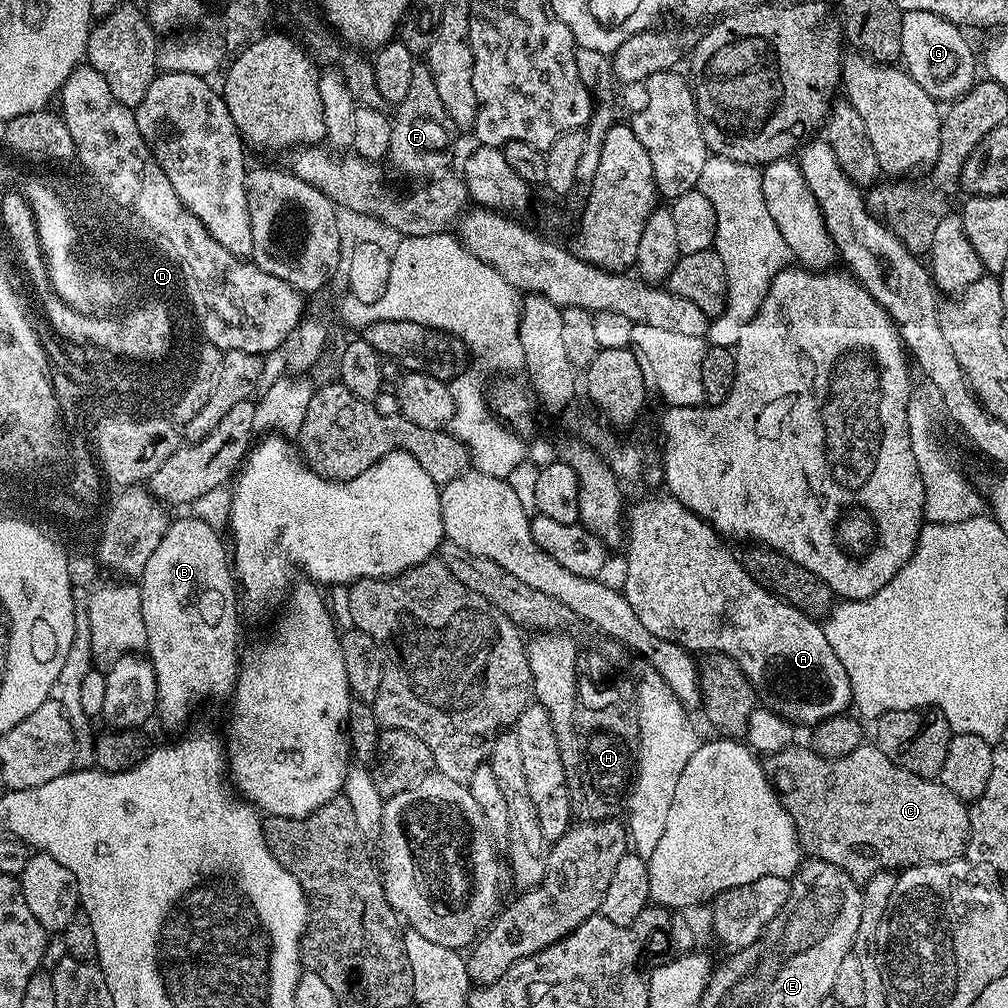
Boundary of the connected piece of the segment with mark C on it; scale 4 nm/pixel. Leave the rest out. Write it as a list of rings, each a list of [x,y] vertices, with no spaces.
[[[875,743],[860,744],[858,750],[850,750],[850,754],[833,760],[820,756],[808,746],[783,748],[781,752],[771,753],[763,766],[768,781],[794,822],[801,849],[809,857],[838,866],[857,882],[868,880],[879,872],[955,860],[968,847],[969,805],[946,790],[939,779],[919,776],[890,762]]]

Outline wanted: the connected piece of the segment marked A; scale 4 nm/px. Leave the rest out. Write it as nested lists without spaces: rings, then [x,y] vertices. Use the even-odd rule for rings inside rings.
[[[671,494],[663,495],[656,496],[653,500],[640,500],[633,508],[631,505],[626,512],[626,545],[628,544],[628,553],[624,556],[624,584],[622,583],[622,591],[626,602],[630,602],[634,614],[638,614],[642,626],[646,626],[646,630],[650,630],[650,634],[654,634],[663,640],[672,640],[675,644],[687,648],[693,654],[707,654],[709,652],[726,654],[731,660],[738,662],[742,674],[746,674],[746,678],[754,686],[759,703],[763,707],[769,708],[774,714],[792,721],[793,725],[808,724],[807,726],[815,726],[821,724],[826,718],[847,713],[852,704],[850,678],[846,674],[842,662],[838,662],[838,654],[834,654],[830,642],[826,642],[823,627],[813,617],[802,614],[802,610],[790,606],[786,601],[777,598],[770,590],[758,586],[758,582],[754,582],[754,578],[750,578],[750,574],[746,574],[741,557],[737,553],[735,556],[723,544],[725,541],[722,539],[721,533],[717,532],[711,524],[706,523],[701,516],[694,514],[686,506],[682,506],[682,502],[675,500]]]

